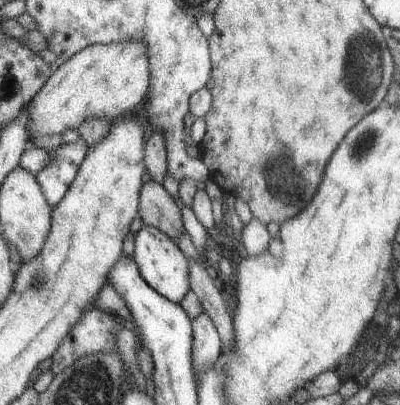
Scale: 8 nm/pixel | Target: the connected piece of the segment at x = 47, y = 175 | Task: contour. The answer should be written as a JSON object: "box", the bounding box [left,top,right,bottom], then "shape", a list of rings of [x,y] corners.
{"box":[38,137,88,211],"shape":[[[82,137],[72,143],[62,143],[60,149],[50,151],[50,165],[38,173],[38,181],[54,211],[58,205],[62,205],[64,197],[68,197],[68,189],[76,179],[76,173],[80,171],[86,155],[88,143]]]}

